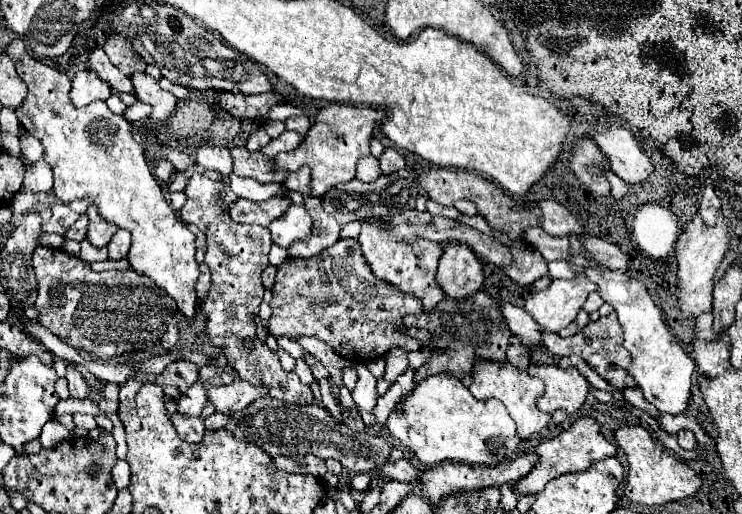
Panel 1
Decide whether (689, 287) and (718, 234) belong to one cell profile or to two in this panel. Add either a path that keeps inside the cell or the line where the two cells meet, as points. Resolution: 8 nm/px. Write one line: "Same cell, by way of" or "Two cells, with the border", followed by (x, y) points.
Same cell, by way of (705, 265)

